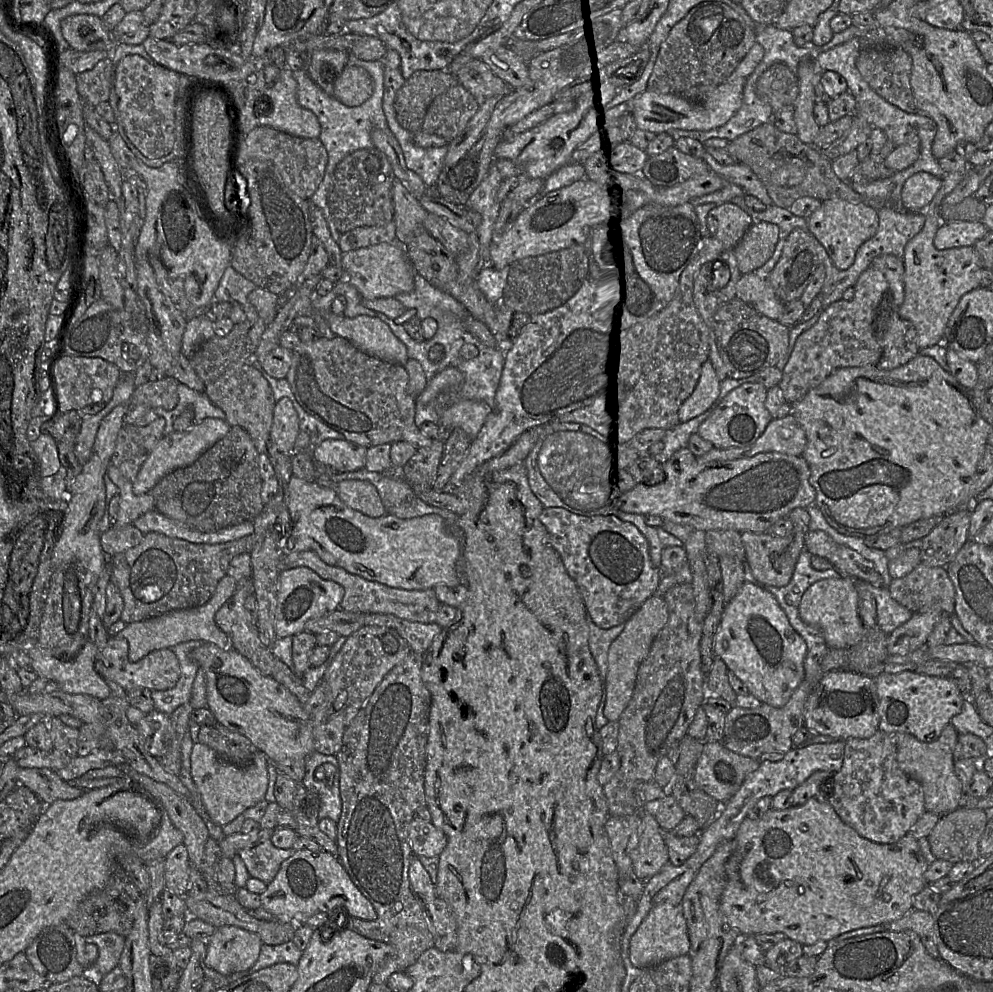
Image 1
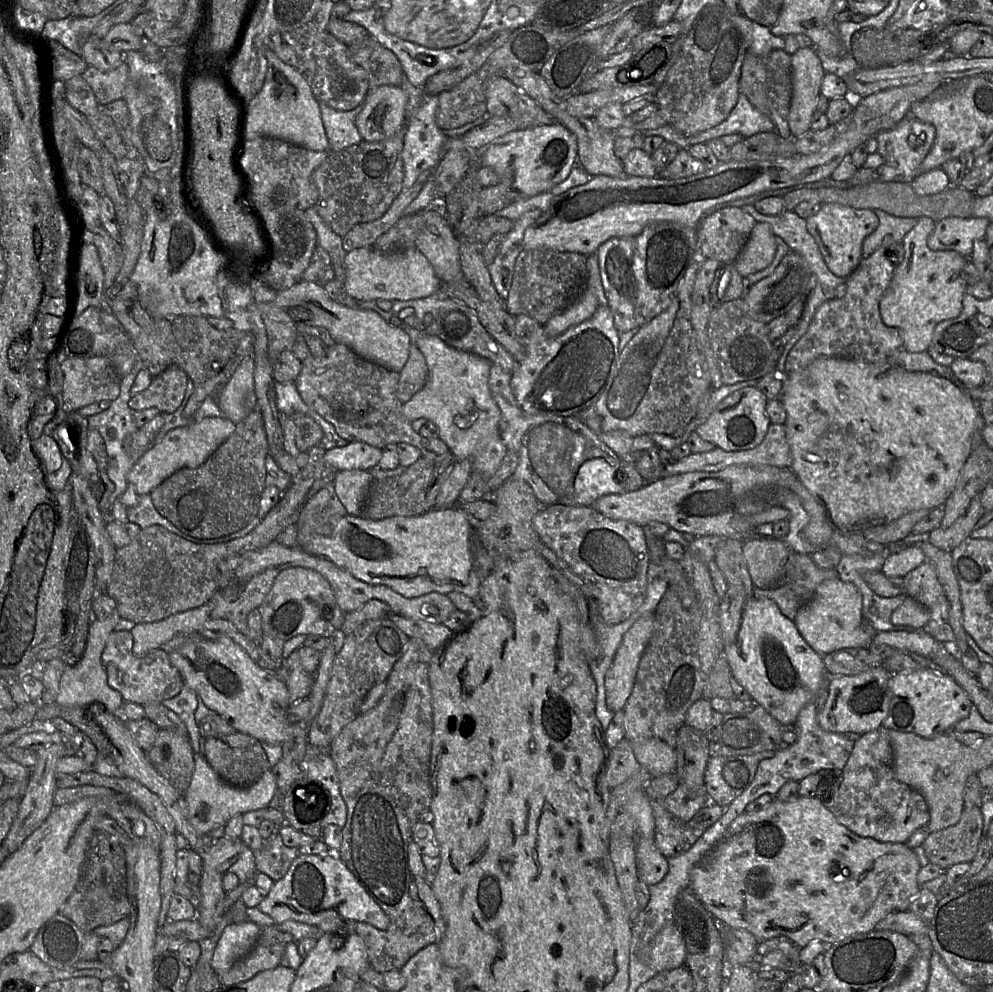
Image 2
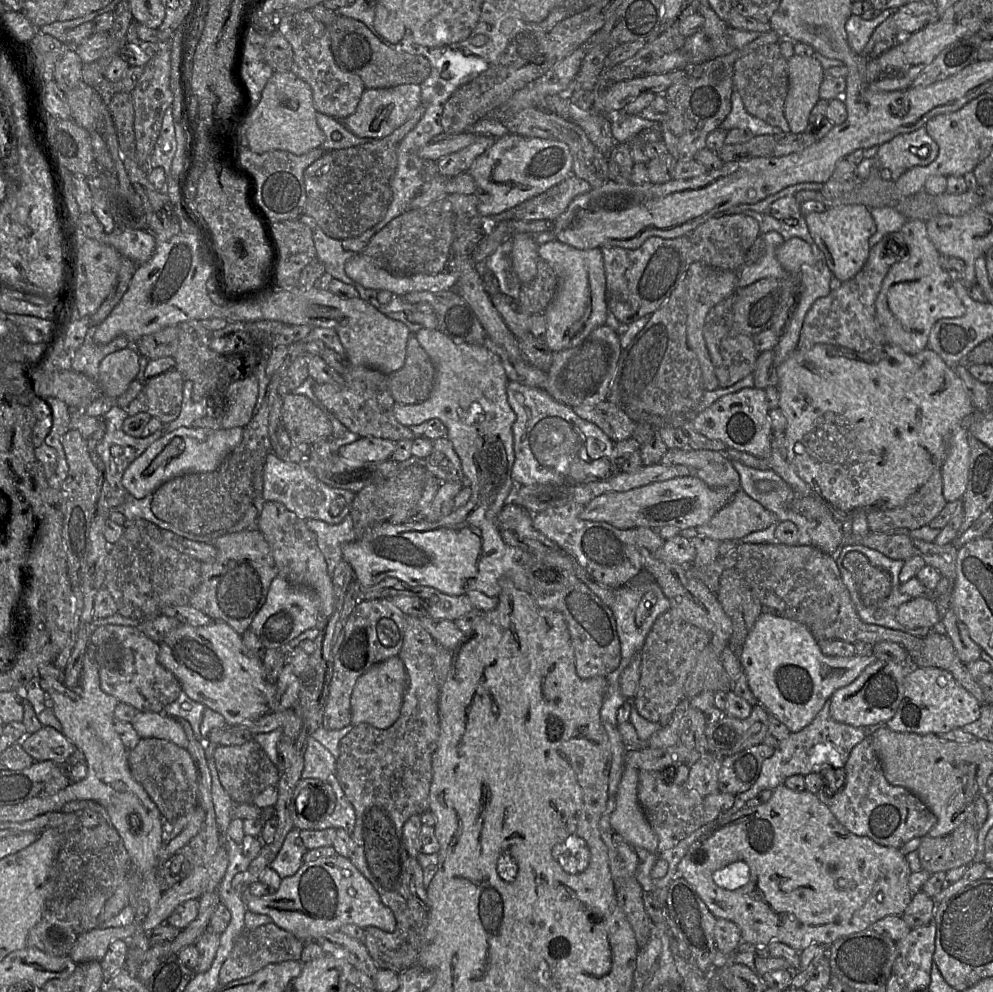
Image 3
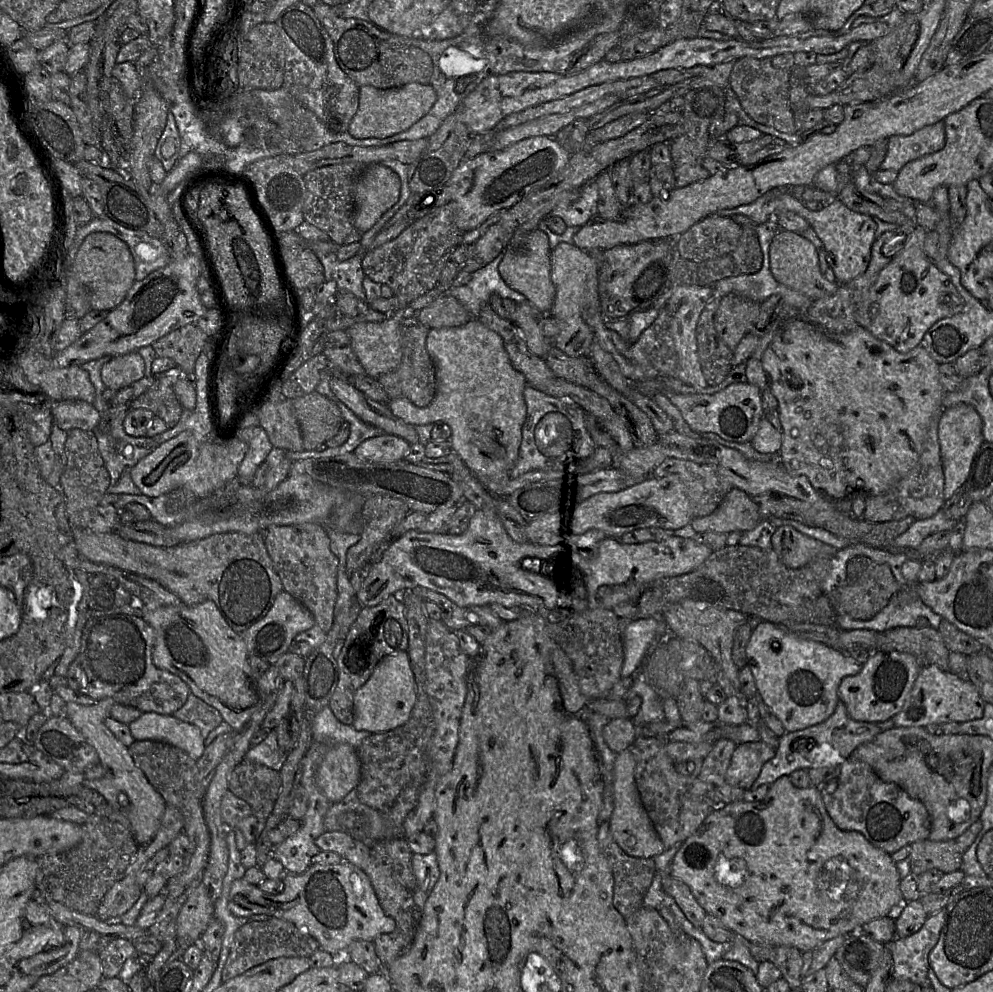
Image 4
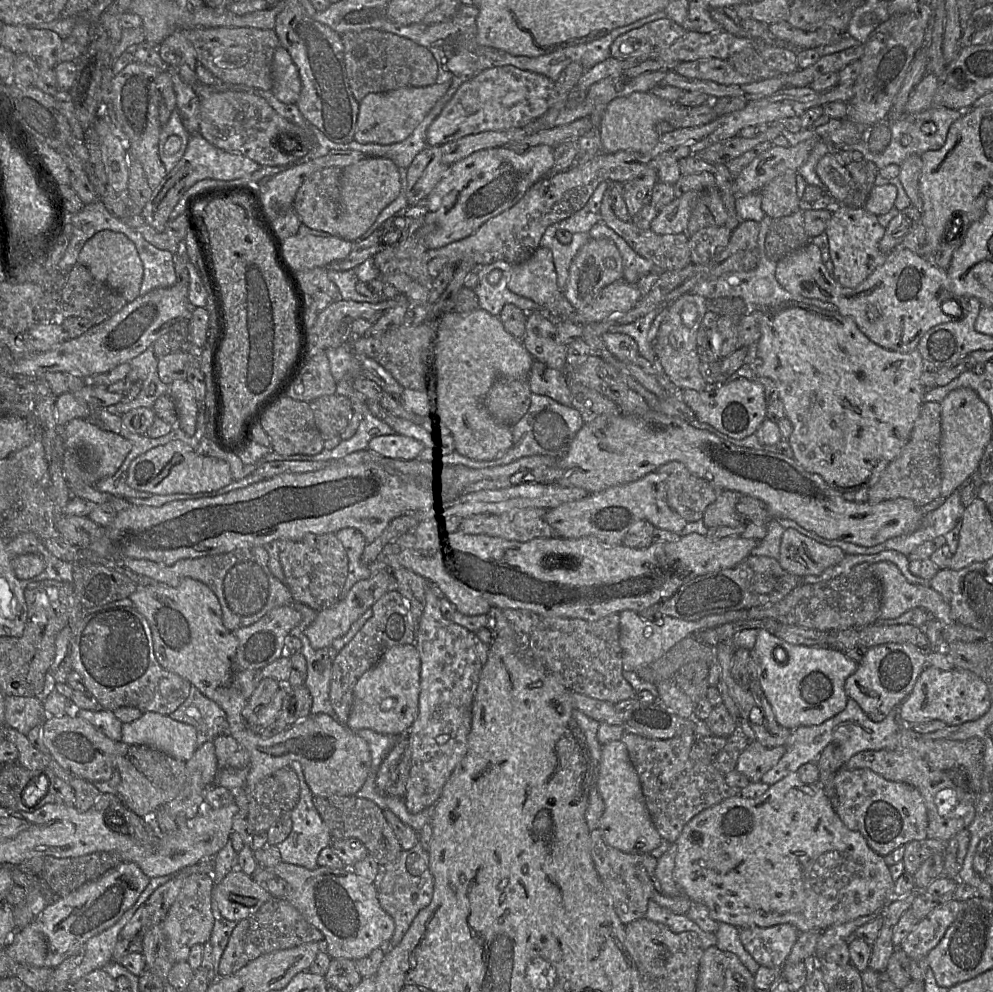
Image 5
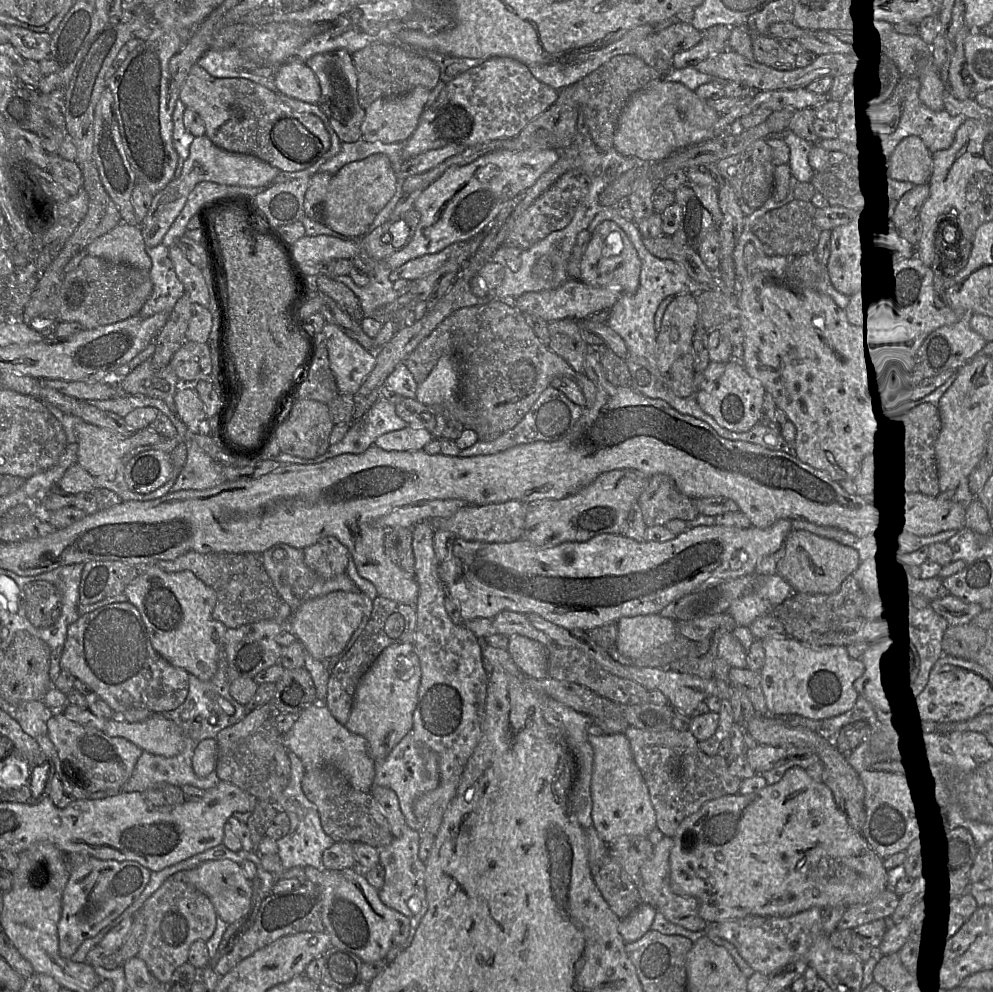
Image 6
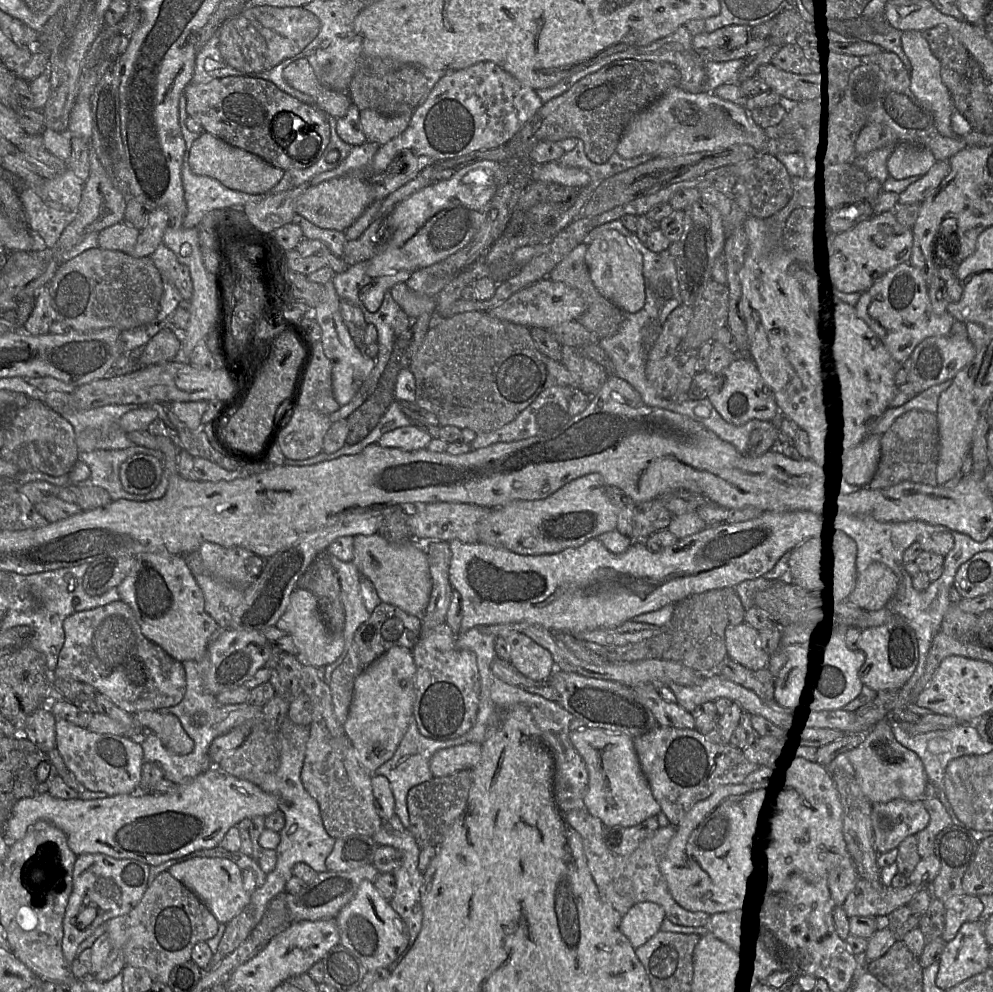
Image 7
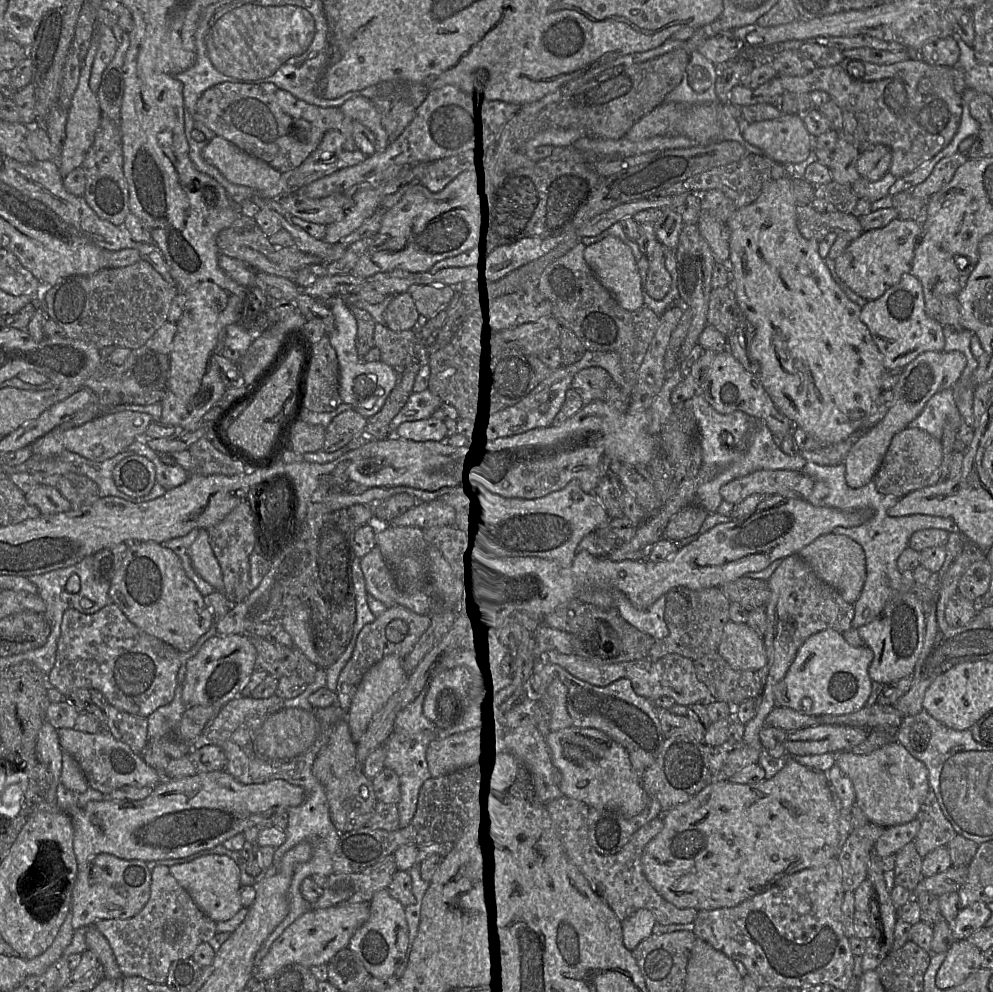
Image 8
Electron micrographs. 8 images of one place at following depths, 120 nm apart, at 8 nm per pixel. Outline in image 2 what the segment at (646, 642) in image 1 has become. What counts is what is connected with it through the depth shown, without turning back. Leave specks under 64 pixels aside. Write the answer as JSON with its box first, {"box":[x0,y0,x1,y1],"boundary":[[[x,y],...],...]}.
{"box":[605,614,655,713],"boundary":[[[655,614],[640,617],[624,634],[612,664],[605,674],[605,691],[607,708],[616,713],[622,710],[631,695],[641,657],[655,629]]]}

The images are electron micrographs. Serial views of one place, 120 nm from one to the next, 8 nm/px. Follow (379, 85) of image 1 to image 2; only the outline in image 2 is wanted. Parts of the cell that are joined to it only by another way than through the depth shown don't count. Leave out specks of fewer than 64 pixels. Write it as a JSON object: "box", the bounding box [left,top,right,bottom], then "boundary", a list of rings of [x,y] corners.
{"box":[318,101,363,151],"boundary":[[[318,101],[318,103],[329,142],[328,151],[339,151],[363,140],[355,124],[355,119],[361,112],[363,103],[350,111],[339,111],[324,102]]]}

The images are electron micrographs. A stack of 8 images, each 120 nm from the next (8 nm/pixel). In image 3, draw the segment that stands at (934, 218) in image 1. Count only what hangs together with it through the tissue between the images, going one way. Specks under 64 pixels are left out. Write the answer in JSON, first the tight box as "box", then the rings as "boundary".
{"box":[875,219,965,355],"boundary":[[[909,219],[901,233],[907,245],[907,254],[890,267],[876,298],[875,309],[887,343],[915,355],[928,348],[930,330],[937,321],[962,317],[965,307],[949,274],[939,264],[941,254],[928,237],[926,222]]]}

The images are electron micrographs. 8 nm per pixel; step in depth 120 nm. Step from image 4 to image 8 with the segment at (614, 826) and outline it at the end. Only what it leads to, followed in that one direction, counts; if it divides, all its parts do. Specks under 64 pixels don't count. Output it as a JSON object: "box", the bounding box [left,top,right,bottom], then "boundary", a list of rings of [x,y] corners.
{"box":[546,726,648,818],"boundary":[[[572,726],[550,732],[546,738],[552,762],[561,774],[560,790],[566,797],[596,809],[609,809],[631,818],[648,804],[648,794],[635,773],[627,750],[595,728]]]}

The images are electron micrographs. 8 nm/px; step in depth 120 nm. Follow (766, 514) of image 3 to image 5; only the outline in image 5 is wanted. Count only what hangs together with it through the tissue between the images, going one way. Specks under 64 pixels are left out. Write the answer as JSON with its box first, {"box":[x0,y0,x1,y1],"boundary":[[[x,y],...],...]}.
{"box":[702,491,746,528],"boundary":[[[721,491],[717,499],[710,504],[702,516],[702,521],[707,528],[717,526],[737,527],[746,523],[744,518],[736,511],[736,505],[741,494],[731,491]]]}

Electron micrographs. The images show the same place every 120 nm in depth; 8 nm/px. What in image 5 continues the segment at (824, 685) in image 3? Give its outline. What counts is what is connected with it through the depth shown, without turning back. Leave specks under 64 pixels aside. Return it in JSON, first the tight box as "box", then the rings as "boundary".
{"box":[750,629,858,730],"boundary":[[[756,629],[756,641],[750,651],[758,666],[757,684],[772,708],[779,725],[794,730],[800,726],[819,725],[840,713],[846,706],[848,696],[844,690],[845,680],[855,673],[858,664],[832,647],[814,647],[788,643],[766,629]]]}

